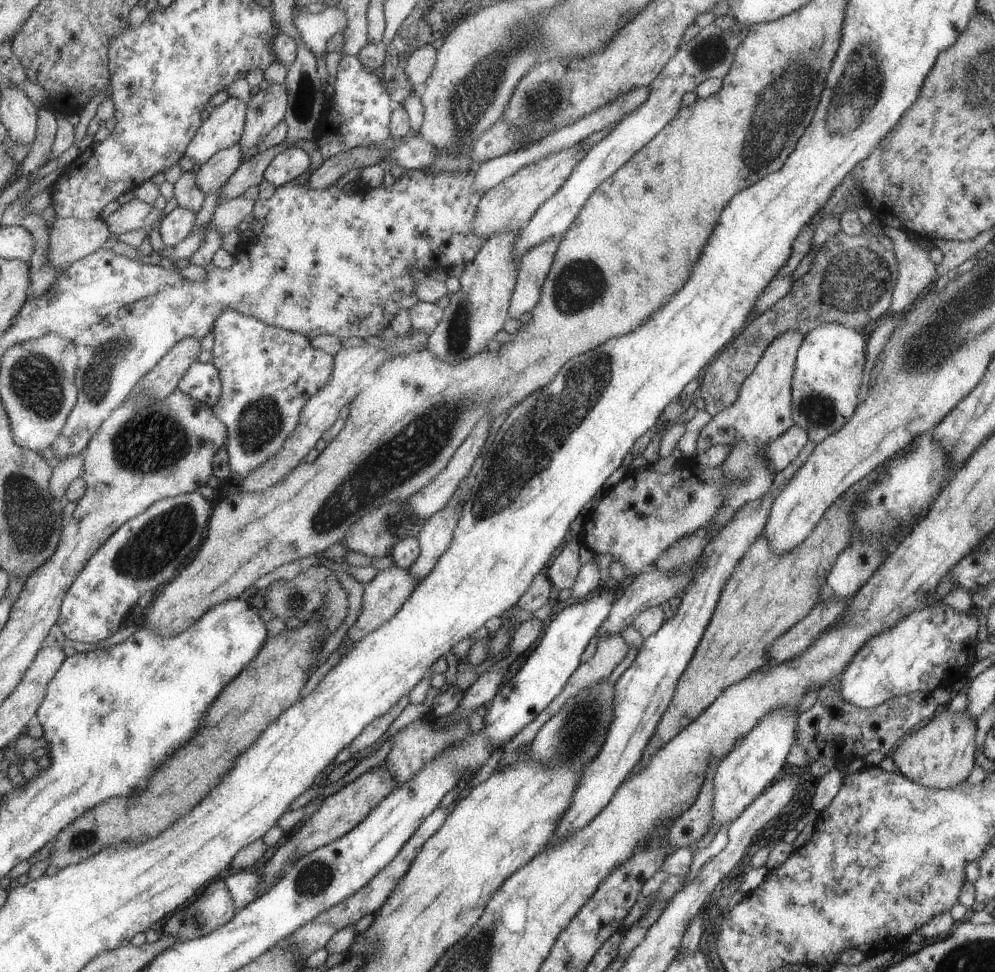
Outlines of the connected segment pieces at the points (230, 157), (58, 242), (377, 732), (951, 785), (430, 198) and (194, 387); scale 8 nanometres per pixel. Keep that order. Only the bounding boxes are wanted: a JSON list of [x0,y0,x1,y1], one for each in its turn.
[[195,144,242,194],[47,218,112,270],[349,695,409,757],[891,706,976,789],[52,169,487,463],[178,360,223,408]]

